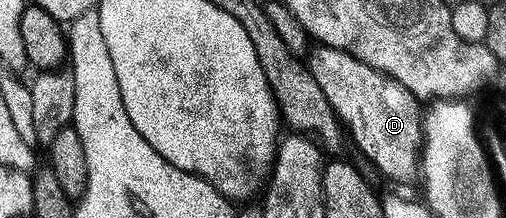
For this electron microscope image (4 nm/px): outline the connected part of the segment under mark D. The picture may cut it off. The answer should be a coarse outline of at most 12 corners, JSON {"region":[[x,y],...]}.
{"region":[[344,49],[305,64],[393,181],[418,178],[421,103]]}

